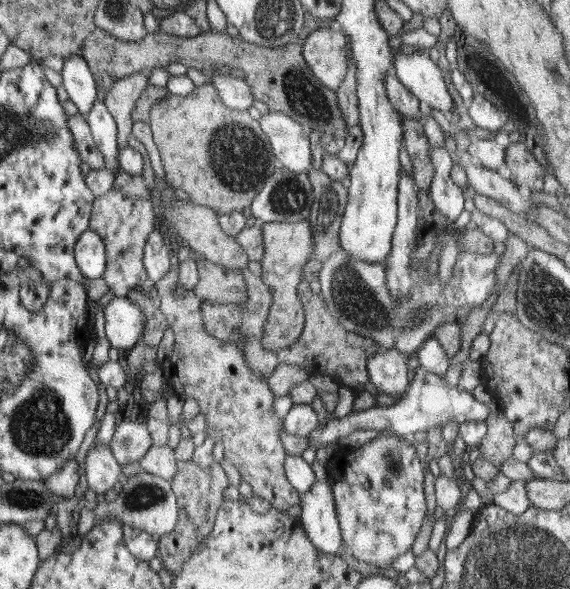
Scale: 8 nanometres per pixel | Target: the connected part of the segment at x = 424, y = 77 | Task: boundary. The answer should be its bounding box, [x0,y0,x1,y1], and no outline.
[393,49,453,113]

